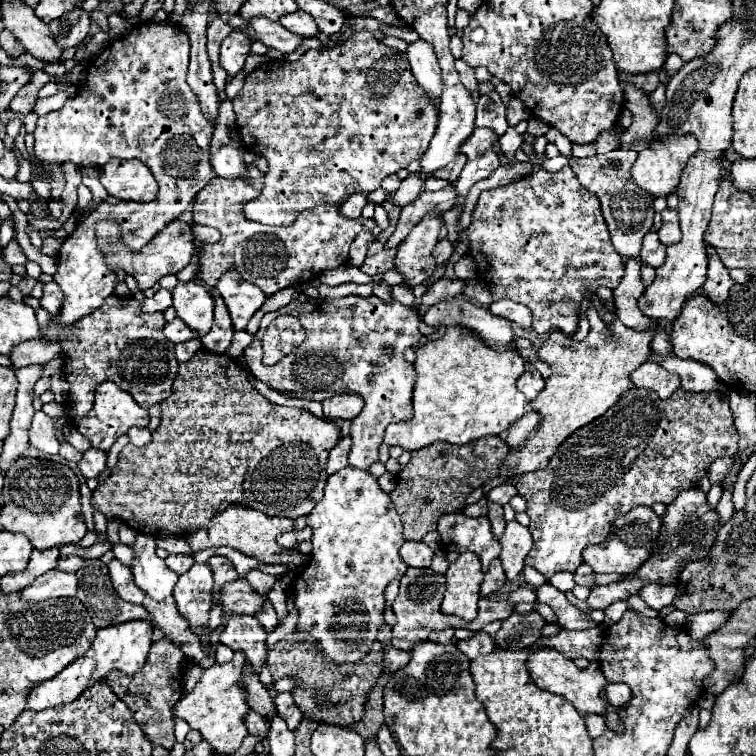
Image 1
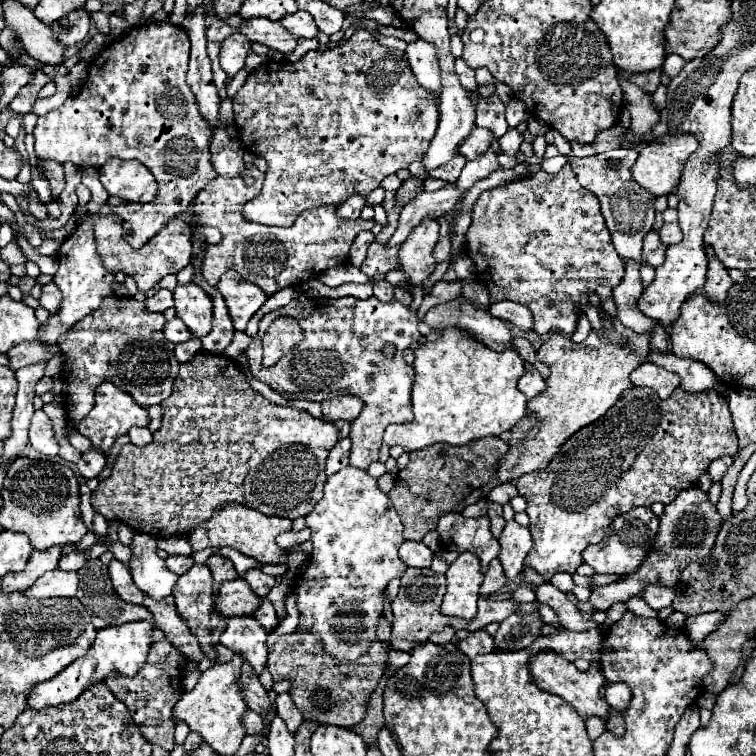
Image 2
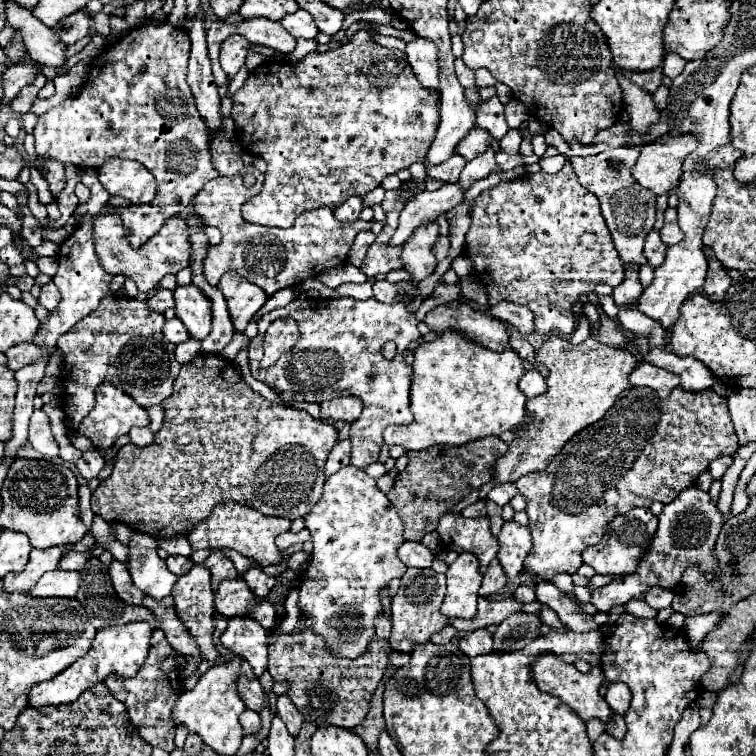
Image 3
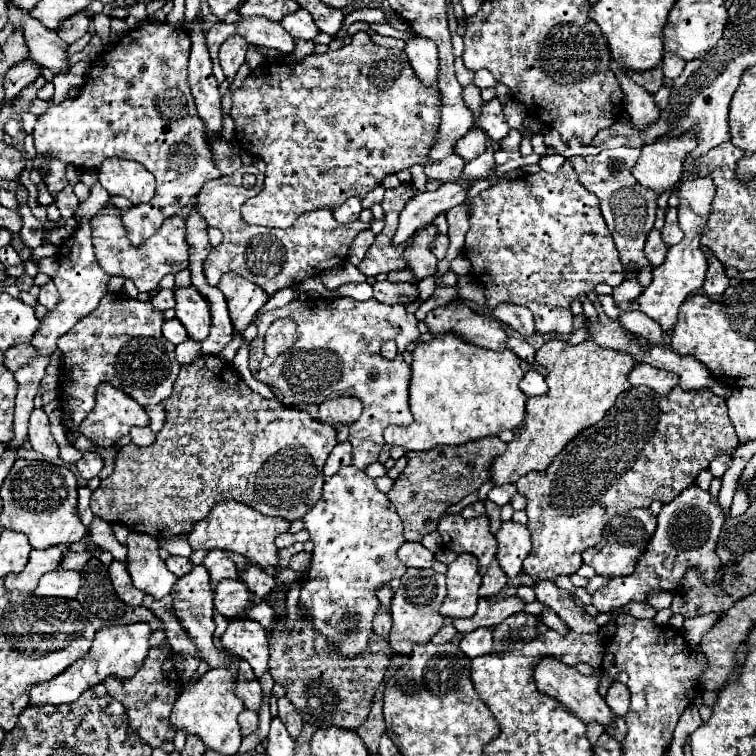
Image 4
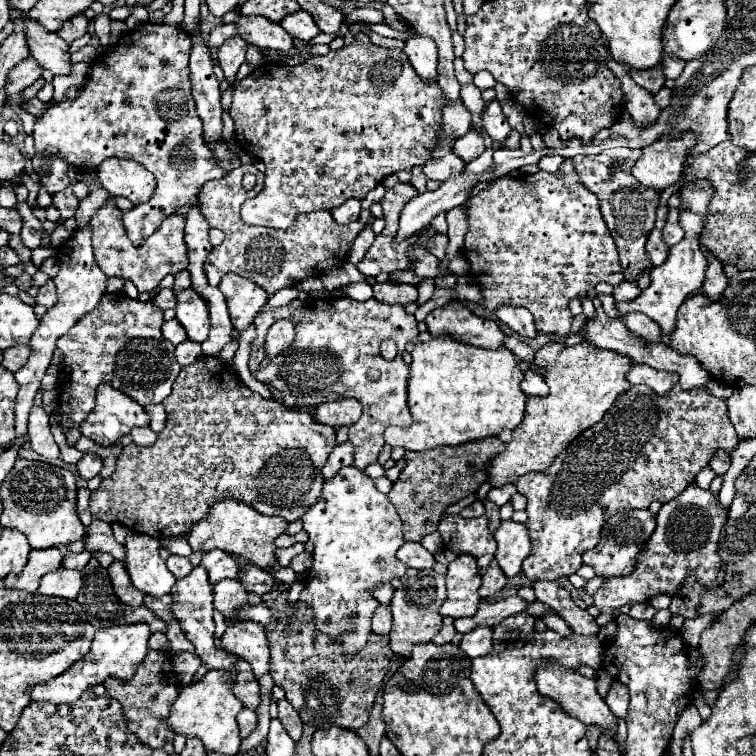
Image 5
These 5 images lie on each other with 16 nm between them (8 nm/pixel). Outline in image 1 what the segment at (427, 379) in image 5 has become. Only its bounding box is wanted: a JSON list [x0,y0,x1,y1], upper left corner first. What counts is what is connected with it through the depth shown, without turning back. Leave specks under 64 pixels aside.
[384,326,526,452]

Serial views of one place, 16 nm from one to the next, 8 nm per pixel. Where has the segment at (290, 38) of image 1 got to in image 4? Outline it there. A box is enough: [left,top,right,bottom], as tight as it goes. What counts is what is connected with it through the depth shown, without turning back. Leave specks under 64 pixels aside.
[234,16,294,52]

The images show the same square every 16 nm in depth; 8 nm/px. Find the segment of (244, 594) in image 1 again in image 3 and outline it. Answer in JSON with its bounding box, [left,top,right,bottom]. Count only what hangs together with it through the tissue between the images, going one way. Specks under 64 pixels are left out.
[214,578,256,616]

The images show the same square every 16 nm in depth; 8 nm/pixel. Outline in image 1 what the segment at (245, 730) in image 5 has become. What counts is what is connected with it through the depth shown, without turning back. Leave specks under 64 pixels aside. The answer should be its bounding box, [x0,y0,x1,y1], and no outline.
[244,710,268,738]

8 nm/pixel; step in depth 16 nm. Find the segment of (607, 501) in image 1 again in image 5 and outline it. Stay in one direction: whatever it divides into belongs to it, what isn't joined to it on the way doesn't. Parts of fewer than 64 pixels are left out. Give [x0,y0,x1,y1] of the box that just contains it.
[516,384,738,582]

